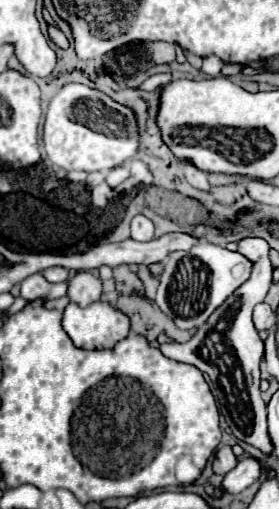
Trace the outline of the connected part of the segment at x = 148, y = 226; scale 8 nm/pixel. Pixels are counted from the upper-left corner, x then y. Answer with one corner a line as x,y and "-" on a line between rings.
138,214
132,218
132,240
148,242
154,238
154,224
150,218

